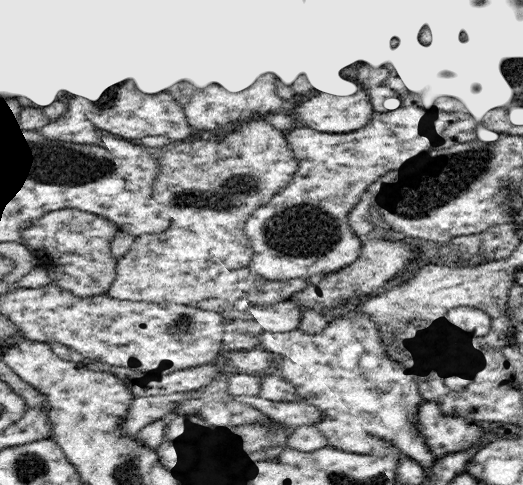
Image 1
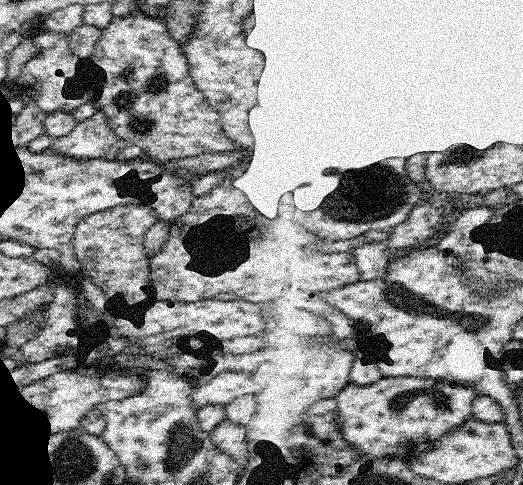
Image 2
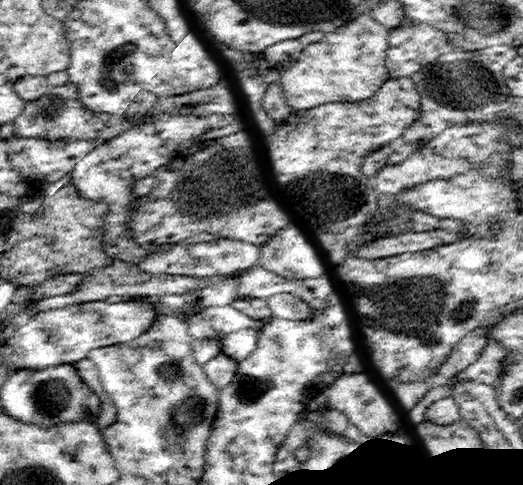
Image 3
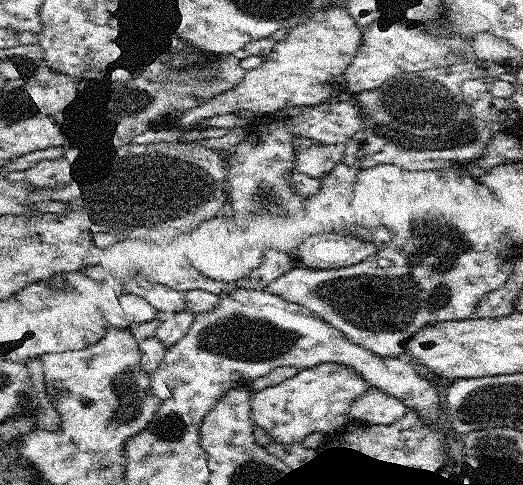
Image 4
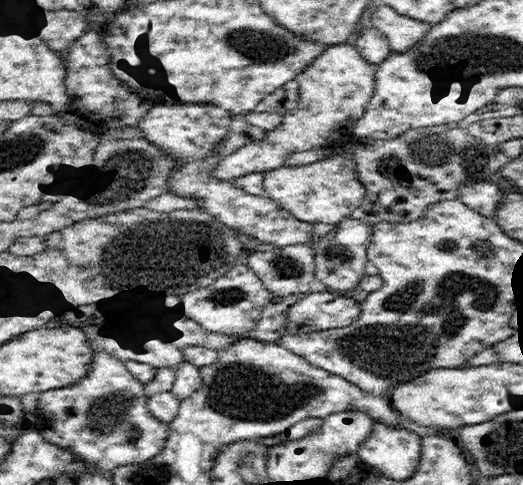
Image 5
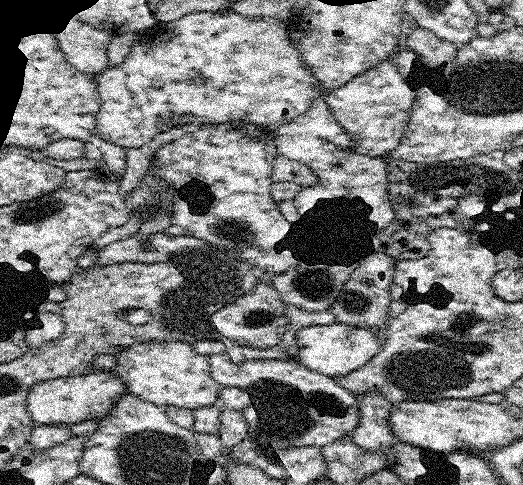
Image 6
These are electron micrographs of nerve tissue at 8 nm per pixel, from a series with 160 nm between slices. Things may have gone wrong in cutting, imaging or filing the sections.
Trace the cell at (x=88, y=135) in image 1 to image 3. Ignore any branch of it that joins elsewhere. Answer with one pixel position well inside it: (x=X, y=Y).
(x=58, y=116)

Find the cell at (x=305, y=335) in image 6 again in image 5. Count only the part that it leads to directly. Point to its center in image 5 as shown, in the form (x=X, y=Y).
(x=319, y=311)

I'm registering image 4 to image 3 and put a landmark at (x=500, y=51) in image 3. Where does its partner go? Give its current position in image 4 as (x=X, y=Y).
(x=462, y=72)

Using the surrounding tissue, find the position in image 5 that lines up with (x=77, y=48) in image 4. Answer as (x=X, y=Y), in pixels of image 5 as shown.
(x=87, y=114)

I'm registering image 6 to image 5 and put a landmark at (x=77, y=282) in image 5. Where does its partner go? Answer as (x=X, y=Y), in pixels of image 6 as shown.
(x=122, y=328)

